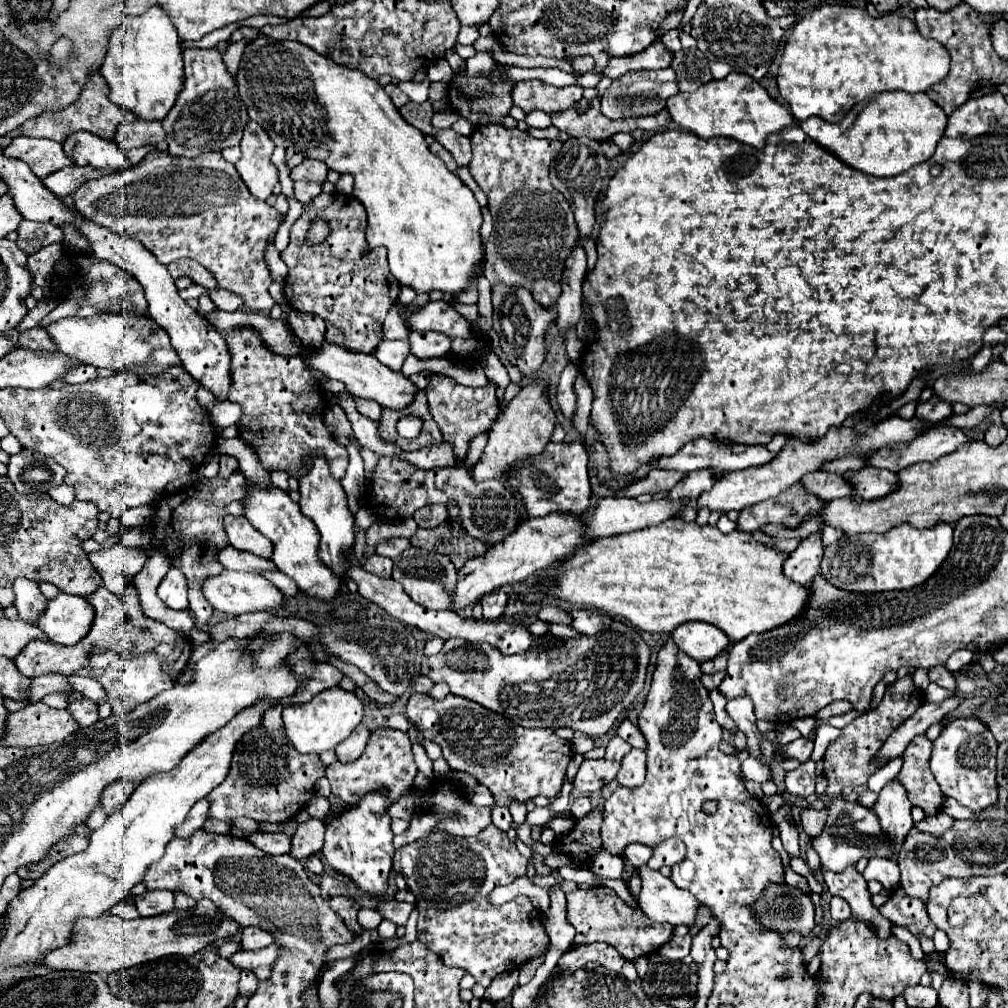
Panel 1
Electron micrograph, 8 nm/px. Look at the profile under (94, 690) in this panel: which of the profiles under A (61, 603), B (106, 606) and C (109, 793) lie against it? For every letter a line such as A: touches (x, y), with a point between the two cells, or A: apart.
A: apart
B: touches (92, 679)
C: apart

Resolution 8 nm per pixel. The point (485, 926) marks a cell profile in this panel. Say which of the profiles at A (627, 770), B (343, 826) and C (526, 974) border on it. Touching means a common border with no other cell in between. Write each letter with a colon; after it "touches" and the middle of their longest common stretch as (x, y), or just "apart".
A: apart
B: touches (392, 859)
C: touches (527, 961)

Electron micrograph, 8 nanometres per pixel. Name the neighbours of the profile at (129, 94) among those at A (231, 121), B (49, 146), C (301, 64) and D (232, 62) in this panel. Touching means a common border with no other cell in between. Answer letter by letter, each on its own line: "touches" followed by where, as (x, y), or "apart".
A: touches (181, 89)
B: apart
C: apart
D: apart

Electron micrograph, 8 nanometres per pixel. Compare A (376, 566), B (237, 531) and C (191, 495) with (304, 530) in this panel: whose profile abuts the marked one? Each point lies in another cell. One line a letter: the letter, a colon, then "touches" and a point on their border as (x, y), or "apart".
A: apart
B: touches (261, 534)
C: touches (244, 491)

